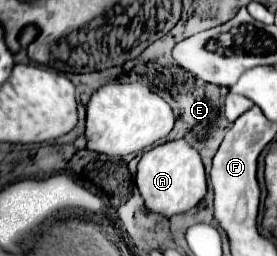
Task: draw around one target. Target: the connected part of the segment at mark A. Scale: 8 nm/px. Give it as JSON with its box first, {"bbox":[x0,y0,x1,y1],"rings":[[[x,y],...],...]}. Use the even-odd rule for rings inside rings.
{"bbox":[136,139,206,217],"rings":[[[184,139],[158,145],[142,155],[136,173],[136,185],[150,211],[164,217],[186,213],[196,207],[206,195],[206,171],[200,153]]]}

